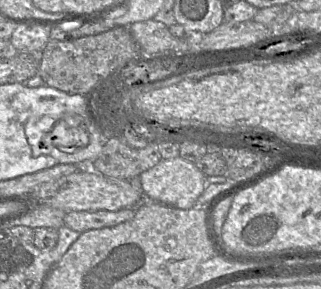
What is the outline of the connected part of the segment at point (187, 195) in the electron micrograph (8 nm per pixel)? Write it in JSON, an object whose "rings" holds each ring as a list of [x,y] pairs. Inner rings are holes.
{"rings":[[[179,156],[161,159],[140,174],[143,199],[190,209],[206,187],[206,176],[195,163]]]}

